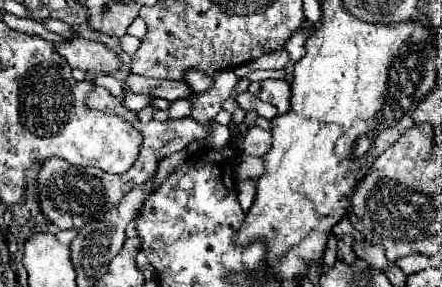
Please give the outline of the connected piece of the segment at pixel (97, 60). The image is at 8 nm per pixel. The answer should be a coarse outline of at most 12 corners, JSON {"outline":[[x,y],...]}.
{"outline":[[83,37],[57,43],[81,71],[113,73],[125,67],[111,47]]}

